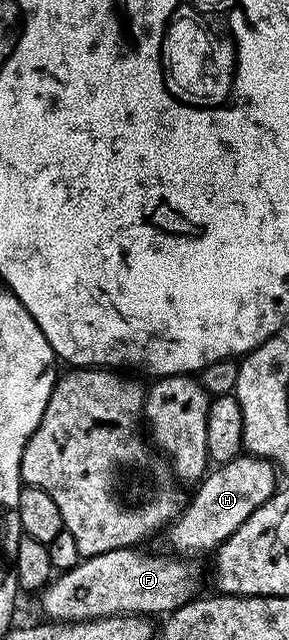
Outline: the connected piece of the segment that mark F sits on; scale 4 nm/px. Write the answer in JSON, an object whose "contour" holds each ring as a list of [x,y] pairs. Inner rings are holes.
{"contour":[[[138,548],[112,549],[85,558],[74,569],[59,573],[39,591],[43,614],[51,621],[85,622],[123,614],[167,616],[197,597],[202,574],[196,561],[144,554]]]}

